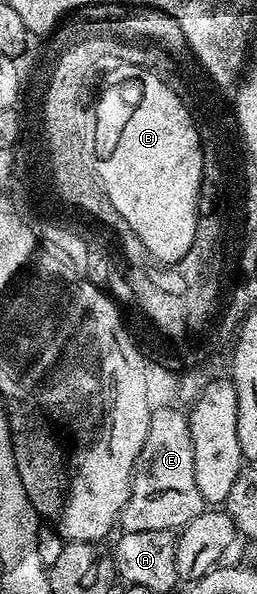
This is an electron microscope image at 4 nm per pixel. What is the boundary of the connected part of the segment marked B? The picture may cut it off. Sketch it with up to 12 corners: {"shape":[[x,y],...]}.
{"shape":[[159,73],[96,165],[160,264],[194,244],[200,134]]}

